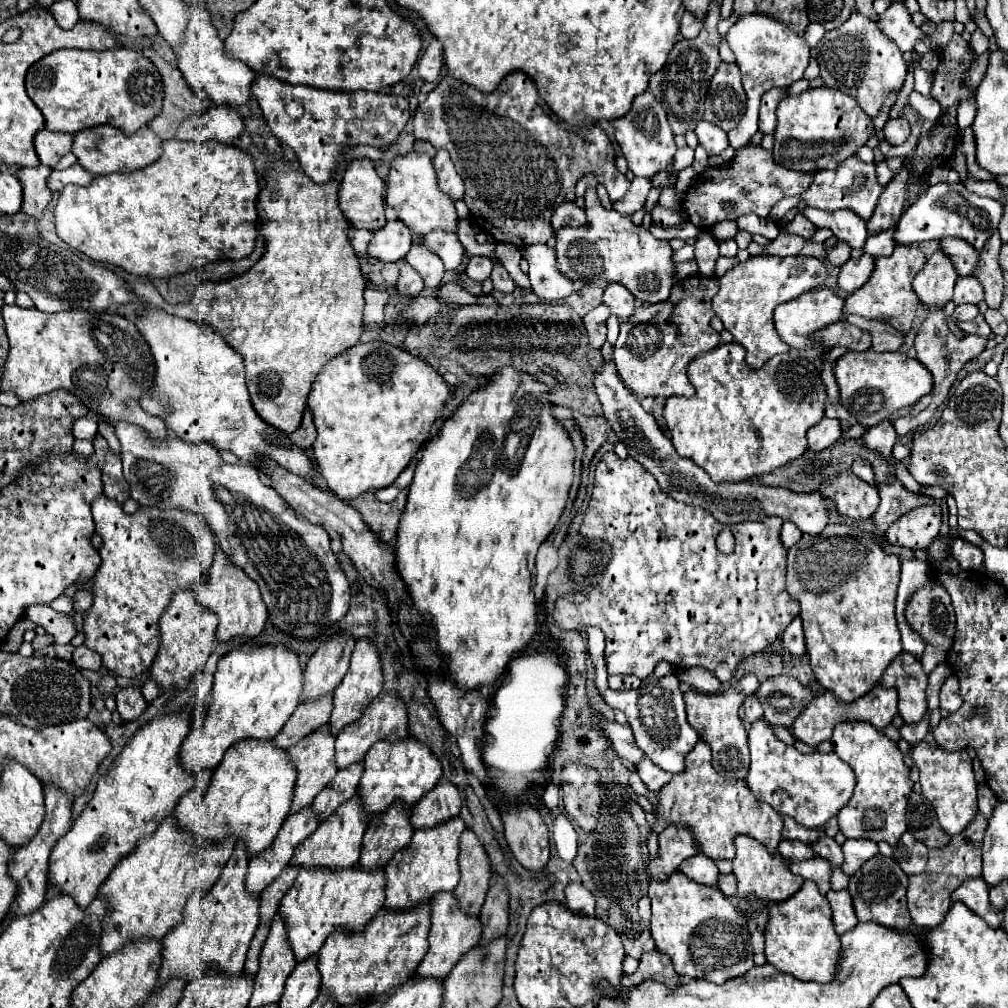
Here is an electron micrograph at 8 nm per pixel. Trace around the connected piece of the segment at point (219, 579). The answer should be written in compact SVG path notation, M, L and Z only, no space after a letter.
M216 545L210 569L198 579L194 589L196 589L200 605L214 611L220 619L218 631L216 631L218 641L230 641L236 635L256 637L264 629L264 623L268 619L268 611L262 601L260 589L256 587L256 581L252 581L246 573L242 573L242 569L238 565L234 565L228 559L228 555L224 555L220 545Z

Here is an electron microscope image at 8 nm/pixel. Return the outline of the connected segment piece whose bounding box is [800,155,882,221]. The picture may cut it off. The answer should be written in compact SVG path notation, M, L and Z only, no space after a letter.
M852 155L836 167L836 172L834 170L816 171L812 185L800 197L810 207L818 207L818 209L826 209L826 211L852 209L864 221L868 221L876 209L880 193L882 193L882 185L876 181L874 163L864 163L856 155Z

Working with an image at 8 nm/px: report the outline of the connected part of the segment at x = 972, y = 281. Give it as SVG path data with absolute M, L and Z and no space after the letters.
M960 277L954 287L954 303L956 305L962 305L962 303L978 305L980 301L984 301L984 289L978 283L978 279L976 277Z

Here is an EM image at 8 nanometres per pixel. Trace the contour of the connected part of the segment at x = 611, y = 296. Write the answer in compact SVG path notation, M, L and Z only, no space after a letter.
M610 283L604 291L604 303L610 307L610 311L614 315L618 315L620 319L626 319L634 313L634 297L632 293L620 285L620 283Z

